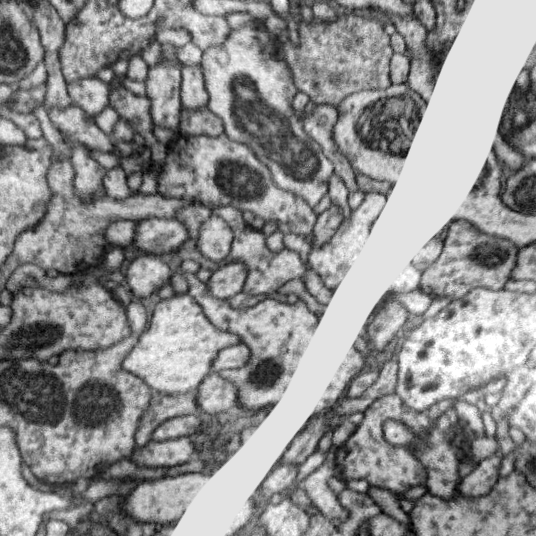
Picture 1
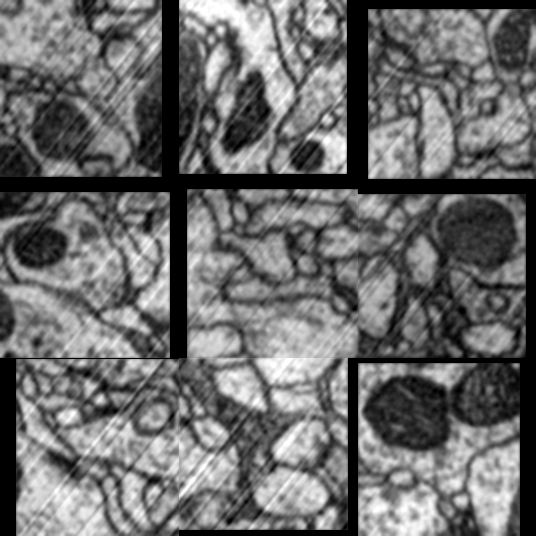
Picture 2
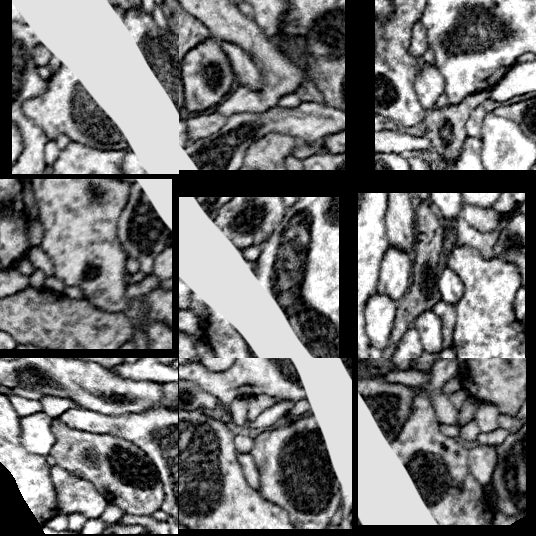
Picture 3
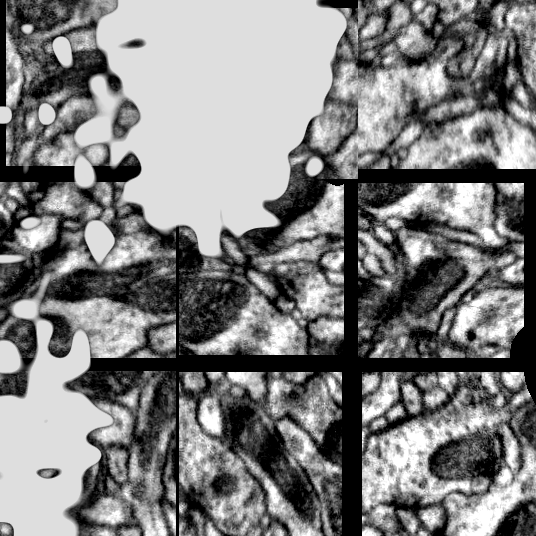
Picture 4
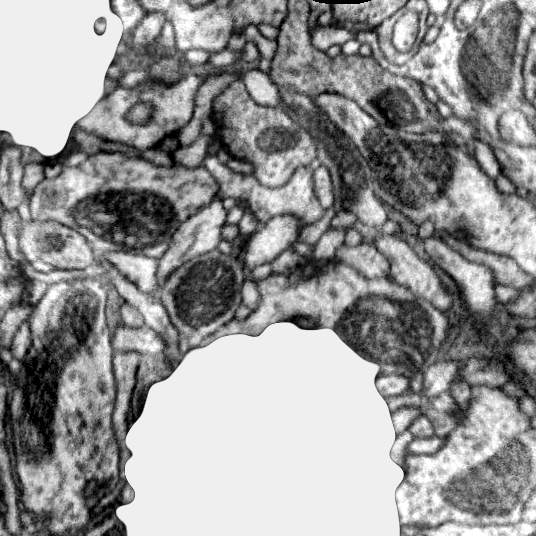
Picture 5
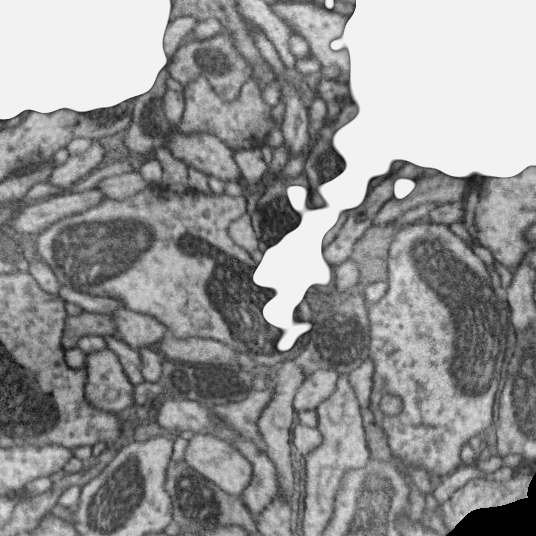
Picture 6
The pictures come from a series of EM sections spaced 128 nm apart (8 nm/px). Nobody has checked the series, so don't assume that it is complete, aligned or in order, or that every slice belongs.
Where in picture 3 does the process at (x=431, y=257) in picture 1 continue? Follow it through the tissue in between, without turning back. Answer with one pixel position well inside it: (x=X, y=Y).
(x=239, y=411)

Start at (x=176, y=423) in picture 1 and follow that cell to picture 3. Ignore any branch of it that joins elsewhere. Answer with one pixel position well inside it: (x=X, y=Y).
(x=430, y=83)

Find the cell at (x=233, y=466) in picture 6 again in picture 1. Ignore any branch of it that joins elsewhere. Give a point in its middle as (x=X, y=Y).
(x=168, y=501)

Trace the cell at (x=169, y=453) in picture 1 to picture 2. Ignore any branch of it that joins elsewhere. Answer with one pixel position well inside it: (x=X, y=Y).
(x=300, y=444)

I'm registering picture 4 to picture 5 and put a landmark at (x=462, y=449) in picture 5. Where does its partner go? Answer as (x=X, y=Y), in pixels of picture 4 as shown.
(x=442, y=418)

